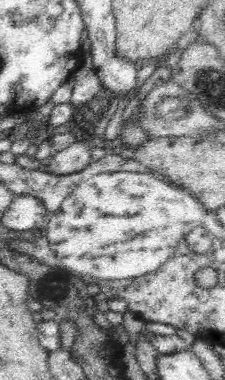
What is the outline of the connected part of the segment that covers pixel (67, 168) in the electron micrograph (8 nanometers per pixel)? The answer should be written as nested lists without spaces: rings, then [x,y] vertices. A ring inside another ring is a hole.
[[[74,141],[68,147],[54,152],[46,161],[45,170],[58,176],[84,170],[92,160],[92,147],[88,142]]]

